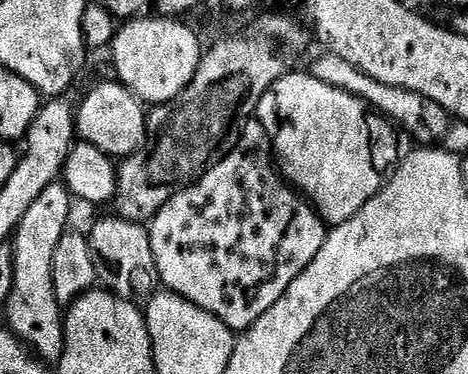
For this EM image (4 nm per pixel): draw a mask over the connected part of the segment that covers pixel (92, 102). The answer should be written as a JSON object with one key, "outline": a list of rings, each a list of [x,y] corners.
{"outline":[[[111,79],[98,85],[76,109],[76,133],[81,140],[92,143],[100,151],[115,159],[125,159],[142,148],[146,139],[146,119],[148,113],[143,102],[139,101],[125,85]]]}

